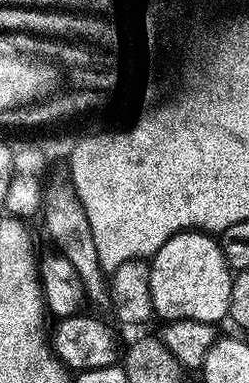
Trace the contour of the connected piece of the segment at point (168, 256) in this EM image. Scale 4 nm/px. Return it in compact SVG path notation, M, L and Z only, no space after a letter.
M198 230L178 232L161 250L150 257L149 263L149 294L153 294L154 315L160 316L160 321L192 320L218 325L219 320L226 321L231 311L231 282L233 269L227 265L227 257L223 254L222 243L214 235Z

